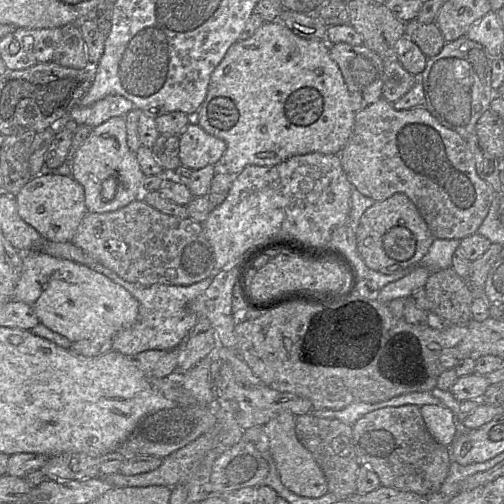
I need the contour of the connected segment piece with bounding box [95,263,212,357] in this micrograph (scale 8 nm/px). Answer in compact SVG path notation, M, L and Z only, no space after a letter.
M100 263L95 265L95 271L124 288L139 303L136 322L112 339L111 350L127 357L134 357L144 351L169 350L177 347L198 321L197 315L189 310L189 303L202 295L212 282L212 278L208 277L189 286L154 284L144 287L123 280Z

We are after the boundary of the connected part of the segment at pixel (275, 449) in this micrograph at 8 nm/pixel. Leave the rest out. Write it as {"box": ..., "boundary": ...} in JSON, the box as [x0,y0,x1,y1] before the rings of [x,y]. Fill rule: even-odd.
{"box":[263,411,329,498],"boundary":[[[283,411],[263,425],[269,440],[270,454],[280,480],[288,490],[298,496],[320,498],[329,492],[327,480],[310,451],[298,440],[295,432],[295,417],[290,411]]]}

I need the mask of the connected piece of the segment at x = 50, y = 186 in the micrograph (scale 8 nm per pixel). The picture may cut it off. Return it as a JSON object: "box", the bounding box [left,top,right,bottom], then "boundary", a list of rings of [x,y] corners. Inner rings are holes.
{"box":[15,174,87,242],"boundary":[[[38,174],[15,196],[19,216],[45,241],[70,242],[87,213],[83,187],[71,176]]]}

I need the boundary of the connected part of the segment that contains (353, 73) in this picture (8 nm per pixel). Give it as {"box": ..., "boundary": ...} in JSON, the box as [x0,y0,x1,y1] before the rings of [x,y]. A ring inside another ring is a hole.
{"box":[329,43,385,112],"boundary":[[[336,43],[329,52],[341,70],[354,112],[382,98],[385,59],[364,44]]]}

